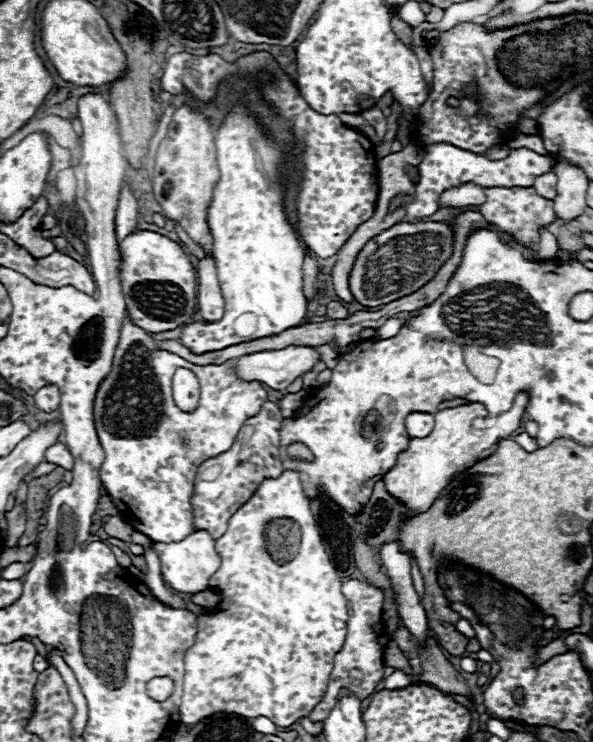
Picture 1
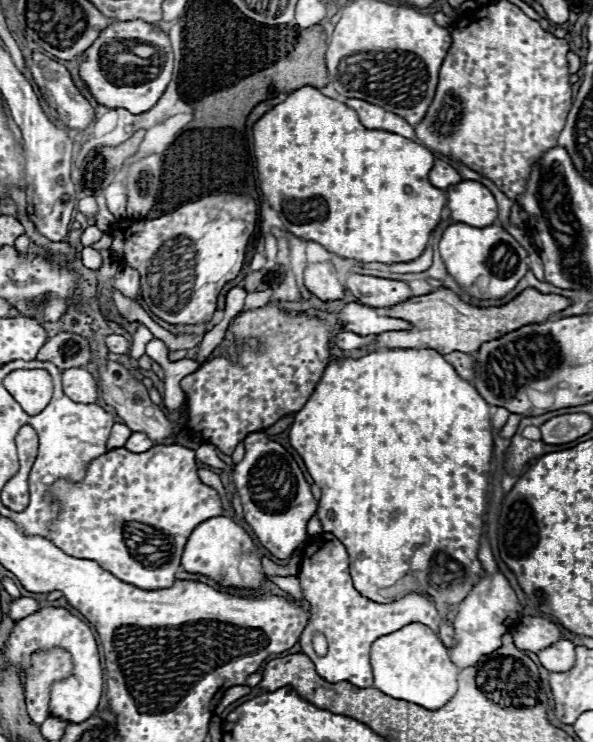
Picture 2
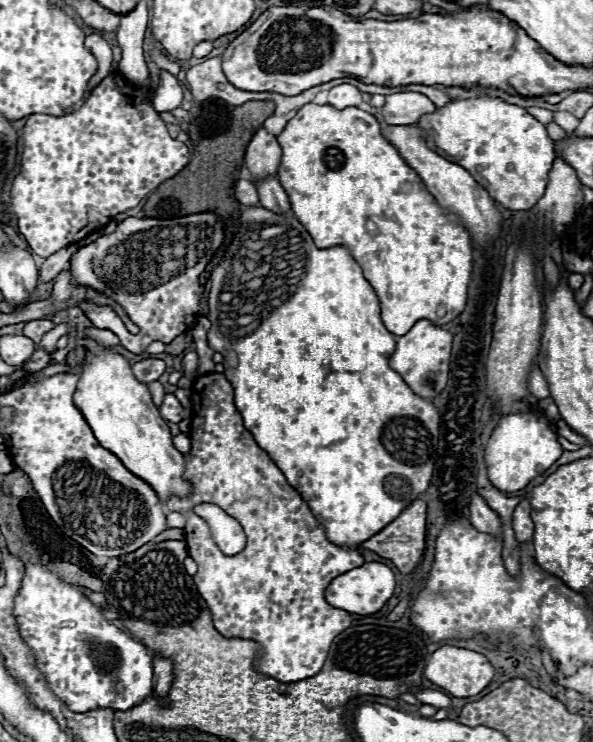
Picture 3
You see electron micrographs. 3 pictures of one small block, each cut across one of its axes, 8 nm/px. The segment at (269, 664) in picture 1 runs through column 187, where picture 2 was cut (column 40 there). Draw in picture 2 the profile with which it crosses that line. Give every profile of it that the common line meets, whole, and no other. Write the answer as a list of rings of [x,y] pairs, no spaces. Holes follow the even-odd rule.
[[[54,648],[50,652],[34,652],[32,668],[26,678],[26,706],[32,722],[42,724],[48,712],[48,688],[54,680],[62,680],[72,672],[70,654]]]

